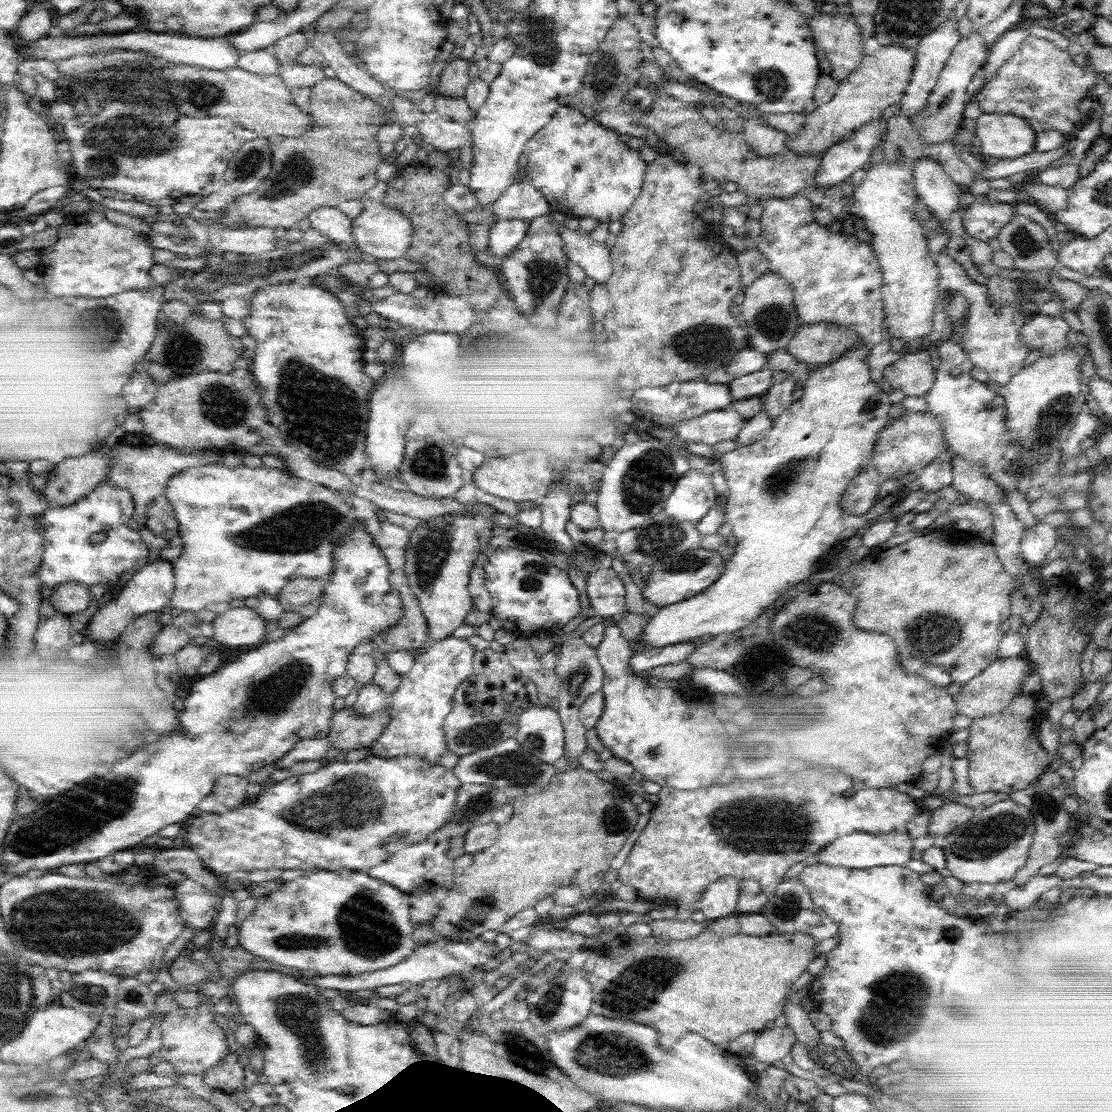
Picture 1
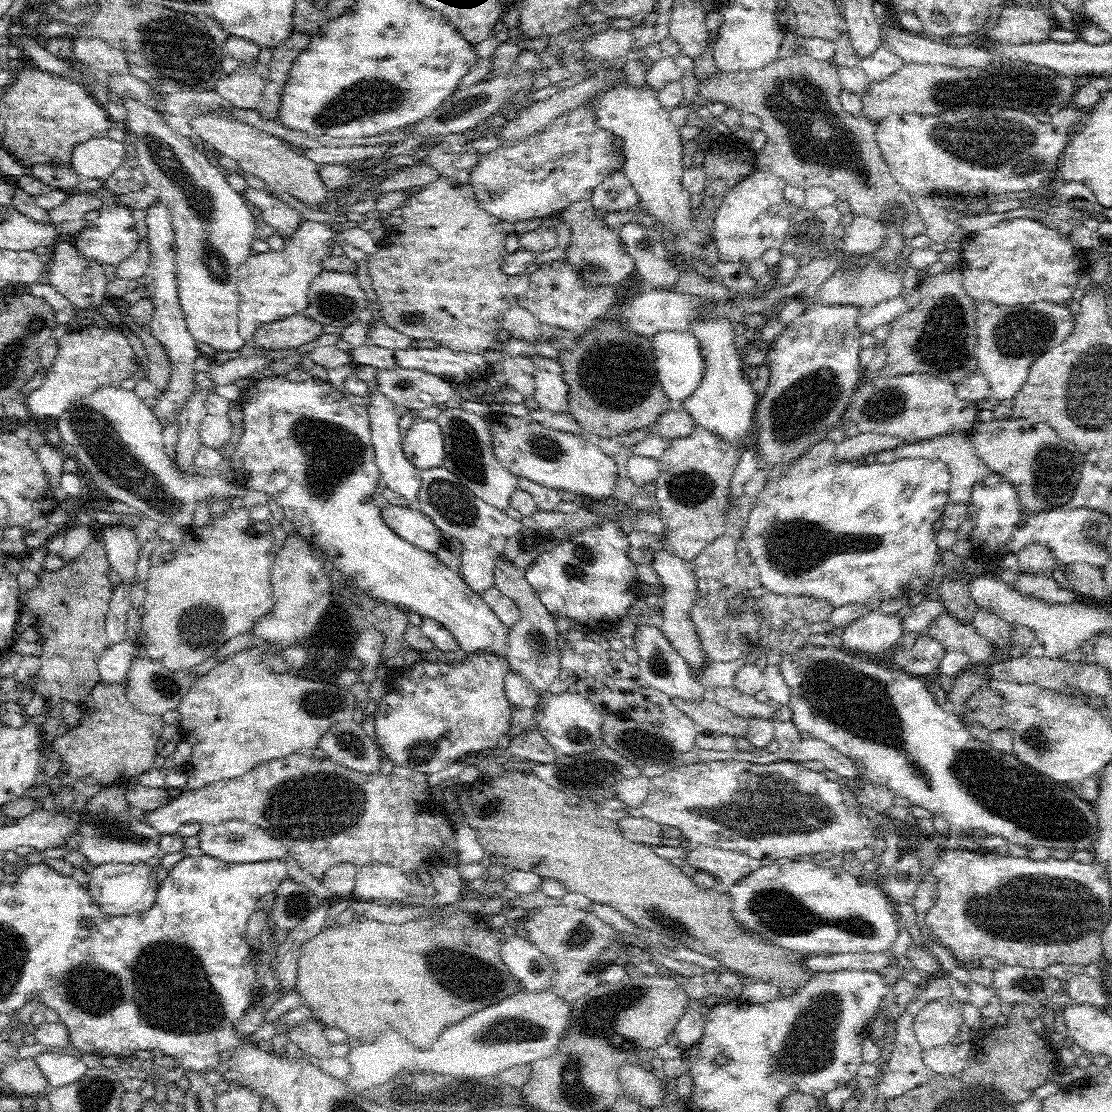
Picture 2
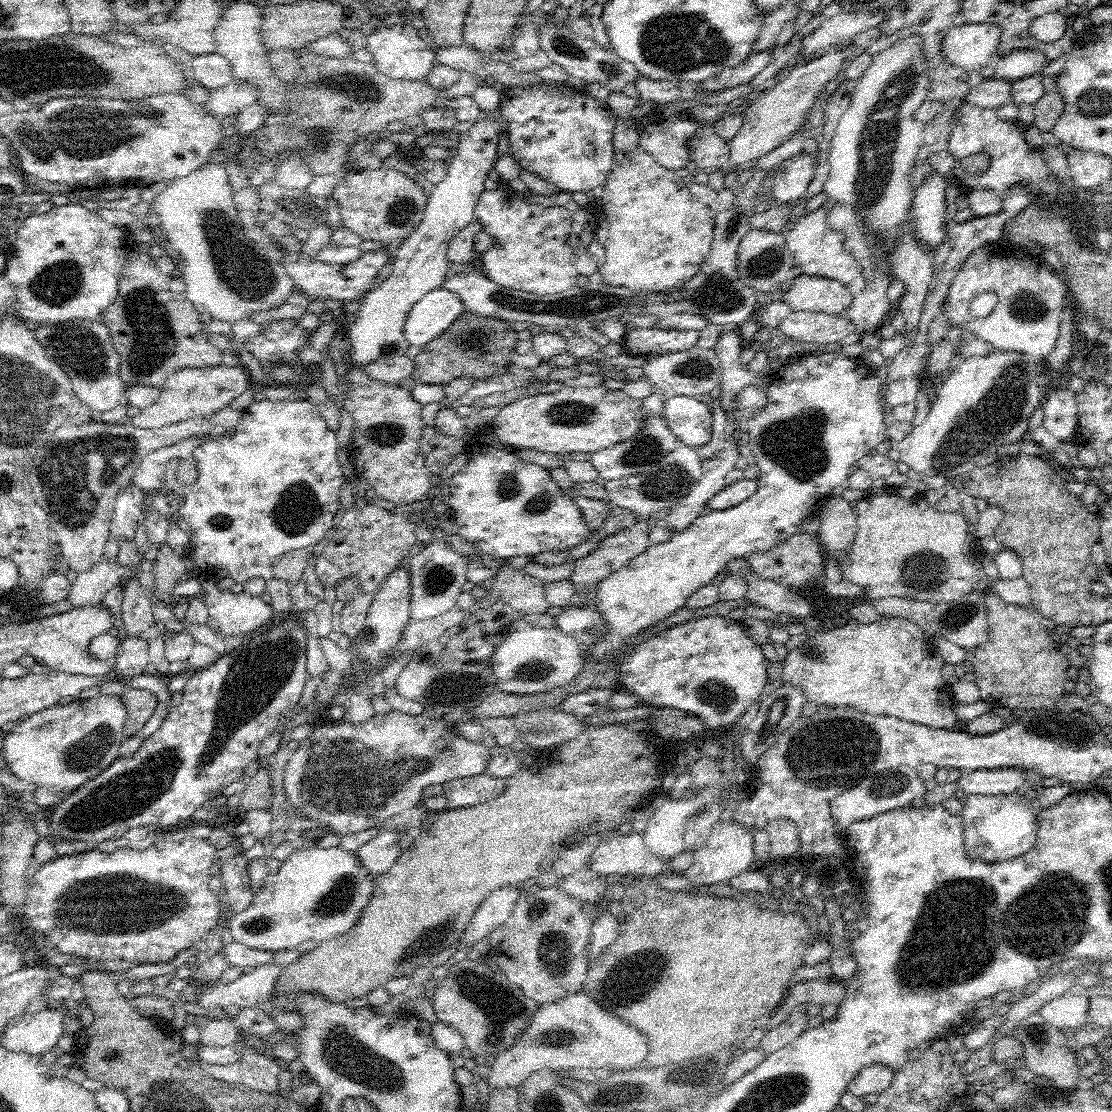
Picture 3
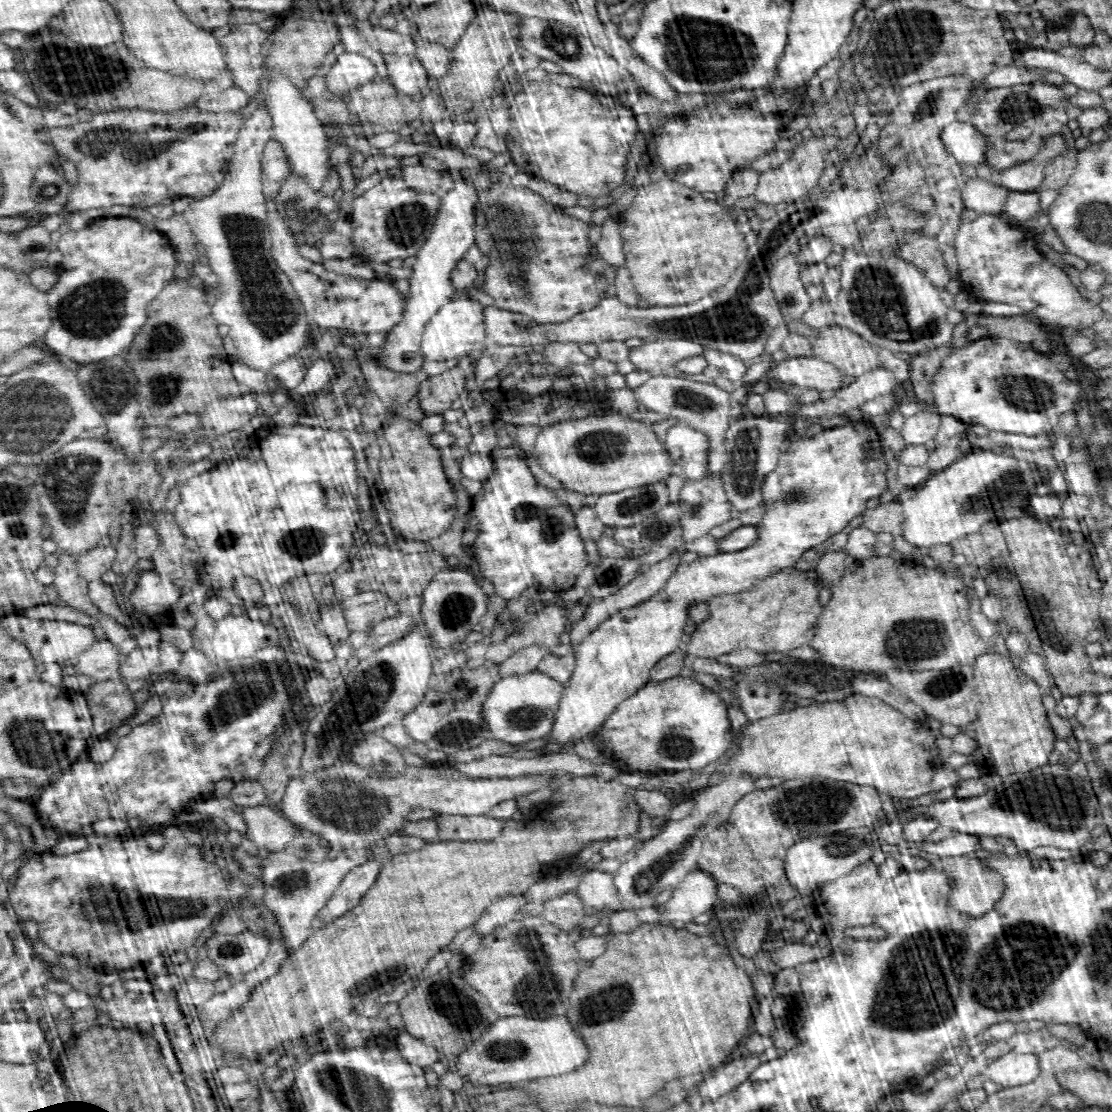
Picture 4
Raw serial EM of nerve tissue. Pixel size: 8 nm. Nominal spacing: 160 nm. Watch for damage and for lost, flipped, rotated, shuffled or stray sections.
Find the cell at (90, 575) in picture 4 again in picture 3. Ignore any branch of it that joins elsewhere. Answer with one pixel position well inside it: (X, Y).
(92, 586)

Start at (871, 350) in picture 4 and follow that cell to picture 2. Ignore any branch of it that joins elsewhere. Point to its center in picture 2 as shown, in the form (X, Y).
(300, 328)

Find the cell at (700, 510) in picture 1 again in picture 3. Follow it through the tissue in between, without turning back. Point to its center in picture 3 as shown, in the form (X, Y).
(688, 416)

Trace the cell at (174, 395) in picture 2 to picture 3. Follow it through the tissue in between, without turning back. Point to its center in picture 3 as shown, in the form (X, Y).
(929, 201)

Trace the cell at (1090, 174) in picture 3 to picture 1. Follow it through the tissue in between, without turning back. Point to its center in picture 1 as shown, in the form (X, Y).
(1084, 256)

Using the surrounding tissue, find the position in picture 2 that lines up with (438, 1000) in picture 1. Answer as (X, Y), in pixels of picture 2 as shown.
(684, 977)

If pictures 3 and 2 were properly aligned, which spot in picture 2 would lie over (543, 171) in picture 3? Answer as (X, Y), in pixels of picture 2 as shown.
(569, 190)

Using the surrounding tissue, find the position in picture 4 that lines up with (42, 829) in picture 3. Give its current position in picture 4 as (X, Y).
(18, 823)

